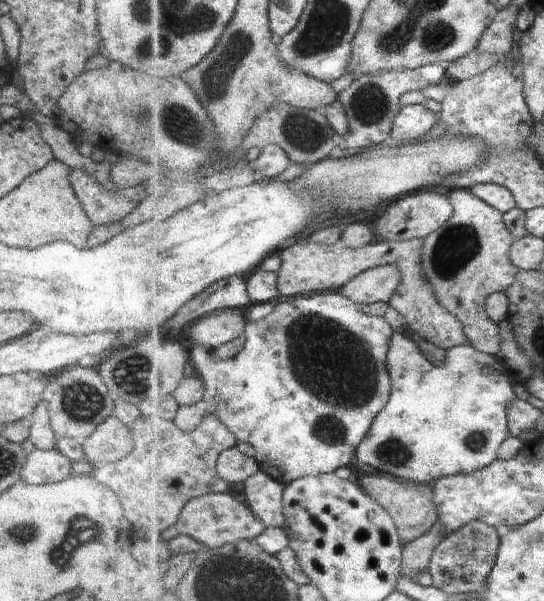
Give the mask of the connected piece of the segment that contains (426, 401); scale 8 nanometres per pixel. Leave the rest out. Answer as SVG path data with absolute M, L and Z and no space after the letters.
M396 332L391 342L391 352L389 353L389 366L391 367L391 375L393 378L392 402L388 404L388 408L384 408L384 414L380 414L380 418L376 418L375 424L372 425L371 432L368 433L363 444L359 446L359 452L356 461L359 464L368 464L382 473L387 473L404 481L414 481L426 484L435 484L441 478L457 475L460 473L474 473L475 470L482 469L491 465L498 458L498 450L502 448L502 444L511 436L509 430L509 419L507 418L507 408L510 402L516 398L516 388L514 384L518 382L515 373L504 370L500 371L492 362L481 364L476 360L476 350L474 345L462 345L448 350L448 355L443 366L432 364L426 354L422 352L422 348L418 346L418 342L412 341L412 337L407 333Z

